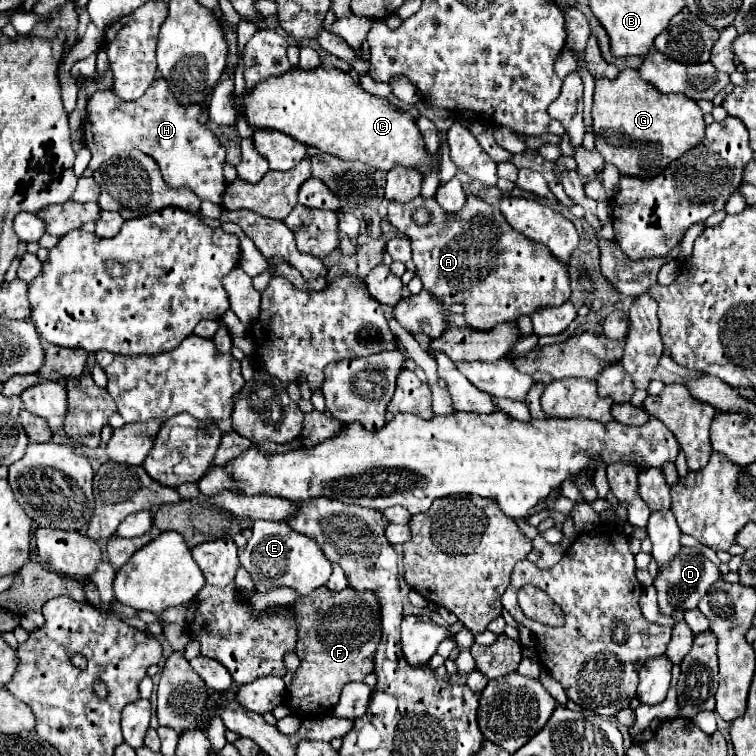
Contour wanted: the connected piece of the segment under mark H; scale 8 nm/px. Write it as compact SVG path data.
M162 77L154 79L148 91L136 101L116 99L112 89L92 93L84 115L84 145L92 153L88 167L96 171L110 157L136 149L150 155L160 165L164 181L170 187L188 187L202 201L208 199L222 205L222 195L226 189L226 179L222 175L226 149L208 125L198 121L202 109L204 105L182 107Z

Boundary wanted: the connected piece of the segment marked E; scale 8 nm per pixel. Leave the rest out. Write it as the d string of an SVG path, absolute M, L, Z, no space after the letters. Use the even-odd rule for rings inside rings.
M254 521L252 537L246 547L240 551L240 565L250 573L252 581L258 585L258 591L264 593L264 583L274 581L276 587L292 587L298 595L308 595L314 589L326 585L332 565L320 551L320 547L302 533L296 533L288 523L272 521Z

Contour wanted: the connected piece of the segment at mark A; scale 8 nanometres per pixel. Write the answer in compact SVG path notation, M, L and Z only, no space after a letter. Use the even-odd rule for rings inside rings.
M468 195L464 209L456 217L446 215L436 199L416 197L406 205L388 203L388 221L396 229L404 231L412 241L412 261L416 265L416 275L424 283L424 289L432 291L432 295L444 303L444 309L448 309L452 303L464 303L464 315L454 315L448 311L448 327L472 327L478 331L490 331L498 323L512 323L522 315L532 315L544 307L560 307L570 299L570 275L566 265L560 263L548 251L548 247L542 247L540 243L534 243L512 229L498 209L490 207L474 195ZM416 209L426 209L430 213L430 223L418 225L412 219Z

